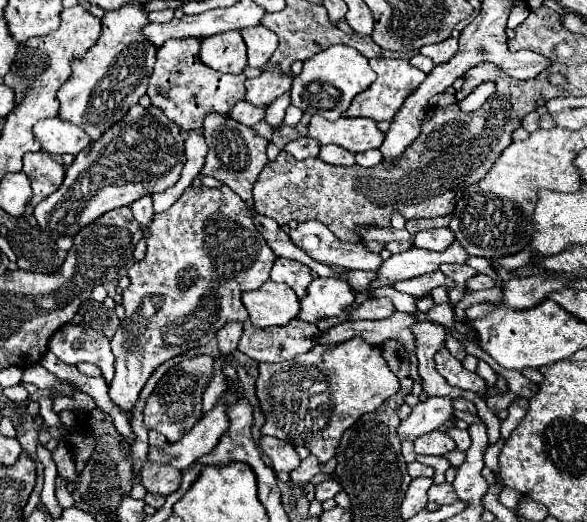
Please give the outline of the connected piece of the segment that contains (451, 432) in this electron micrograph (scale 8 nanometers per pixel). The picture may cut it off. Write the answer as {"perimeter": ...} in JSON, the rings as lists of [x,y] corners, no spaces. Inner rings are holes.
{"perimeter":[[[449,427],[449,429],[447,429],[447,435],[455,439],[455,443],[457,443],[457,449],[463,449],[463,451],[467,451],[467,449],[471,447],[471,437],[469,437],[469,431],[467,431],[467,429]]]}

